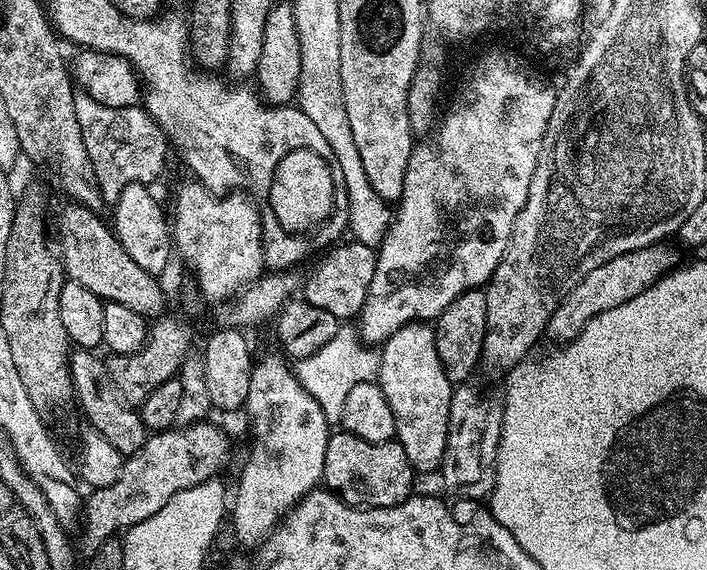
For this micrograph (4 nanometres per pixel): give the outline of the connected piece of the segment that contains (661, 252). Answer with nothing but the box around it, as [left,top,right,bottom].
[547,242,681,342]

